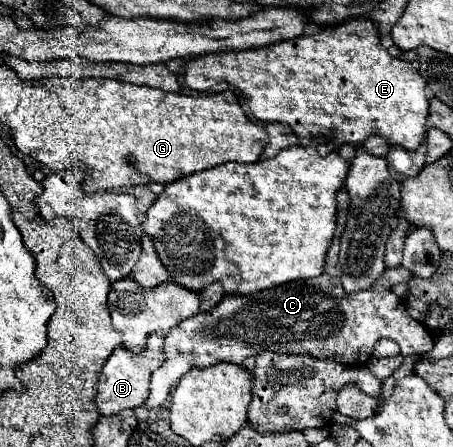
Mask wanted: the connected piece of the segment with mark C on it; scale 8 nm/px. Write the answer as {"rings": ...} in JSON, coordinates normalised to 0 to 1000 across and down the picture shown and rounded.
{"rings":[[[759,418],[742,432],[742,454],[746,508],[720,566],[715,611],[693,624],[640,629],[561,660],[494,660],[472,691],[455,700],[446,696],[419,709],[419,718],[402,718],[375,736],[375,745],[362,754],[366,808],[336,834],[331,888],[318,897],[318,915],[358,911],[358,902],[371,893],[371,879],[424,821],[459,821],[481,808],[530,817],[547,794],[570,794],[587,781],[600,781],[605,790],[680,790],[702,803],[751,808],[755,817],[808,812],[830,763],[848,754],[870,758],[892,799],[954,785],[954,745],[936,723],[914,718],[896,696],[892,673],[861,651],[865,638],[905,629],[909,615],[896,602],[852,602],[843,624],[821,647],[781,660],[759,655],[751,633],[755,611],[746,597],[746,535],[768,481],[768,432]]]}

